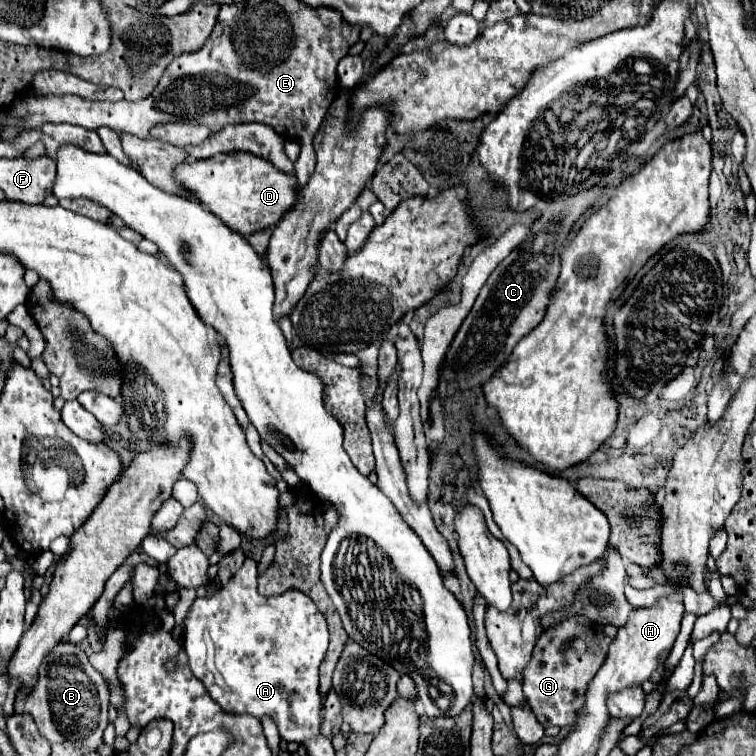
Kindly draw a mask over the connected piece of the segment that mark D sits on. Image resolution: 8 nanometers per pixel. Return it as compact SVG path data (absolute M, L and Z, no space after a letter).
M243 151L181 163L175 169L175 179L191 189L211 213L215 213L225 225L239 231L243 237L275 227L283 219L283 213L295 205L301 189L295 175L283 173L275 169L271 161Z

